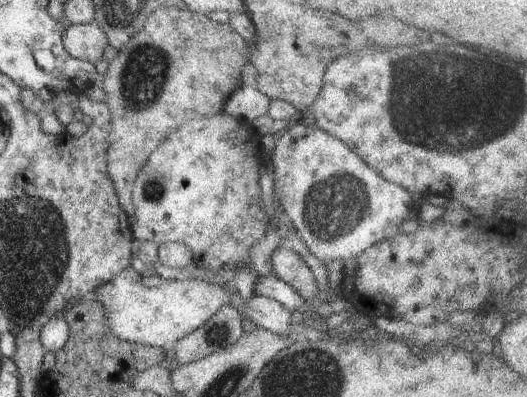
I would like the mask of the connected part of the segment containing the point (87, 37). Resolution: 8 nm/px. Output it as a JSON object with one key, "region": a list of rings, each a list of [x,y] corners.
{"region":[[[67,24],[62,33],[62,42],[69,55],[95,65],[103,59],[108,39],[95,24]]]}

